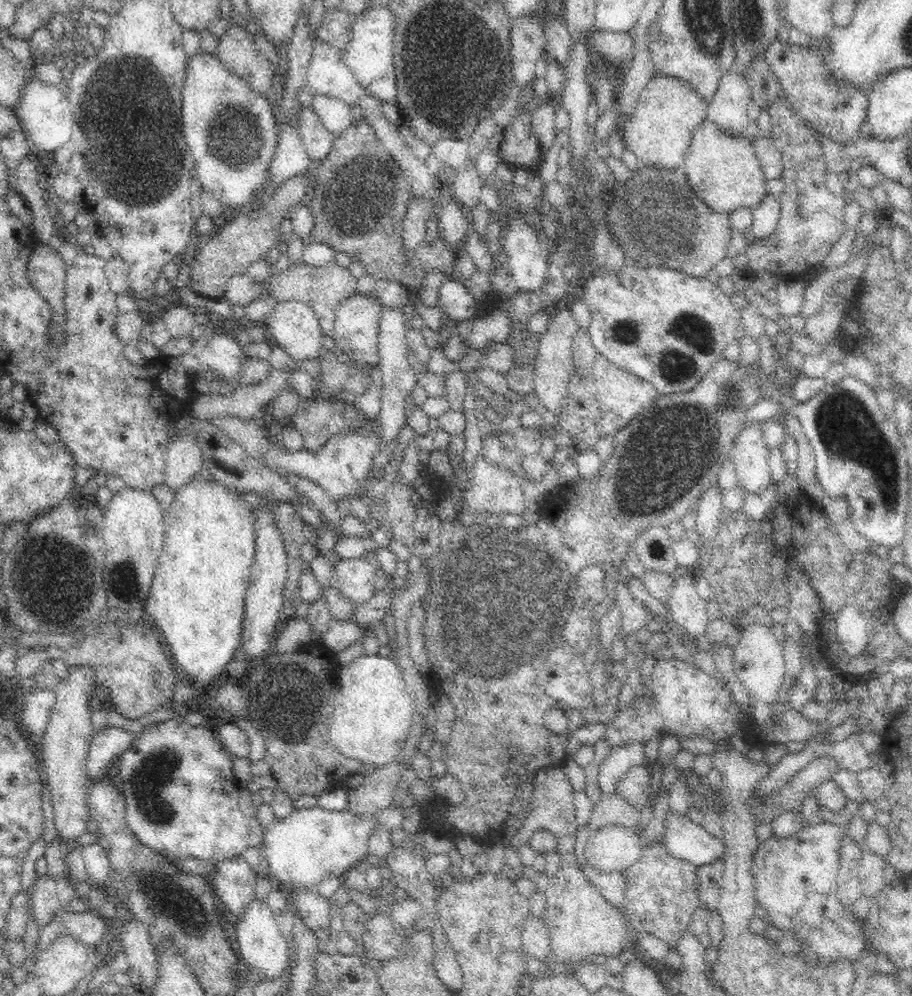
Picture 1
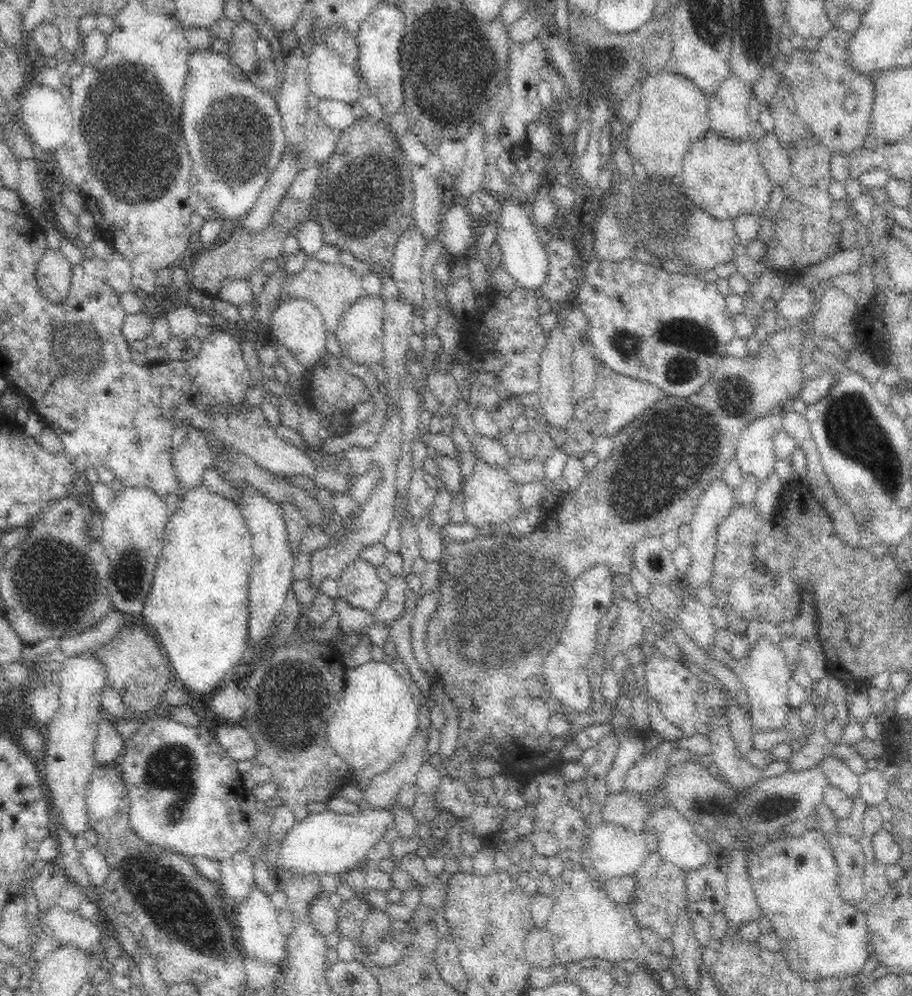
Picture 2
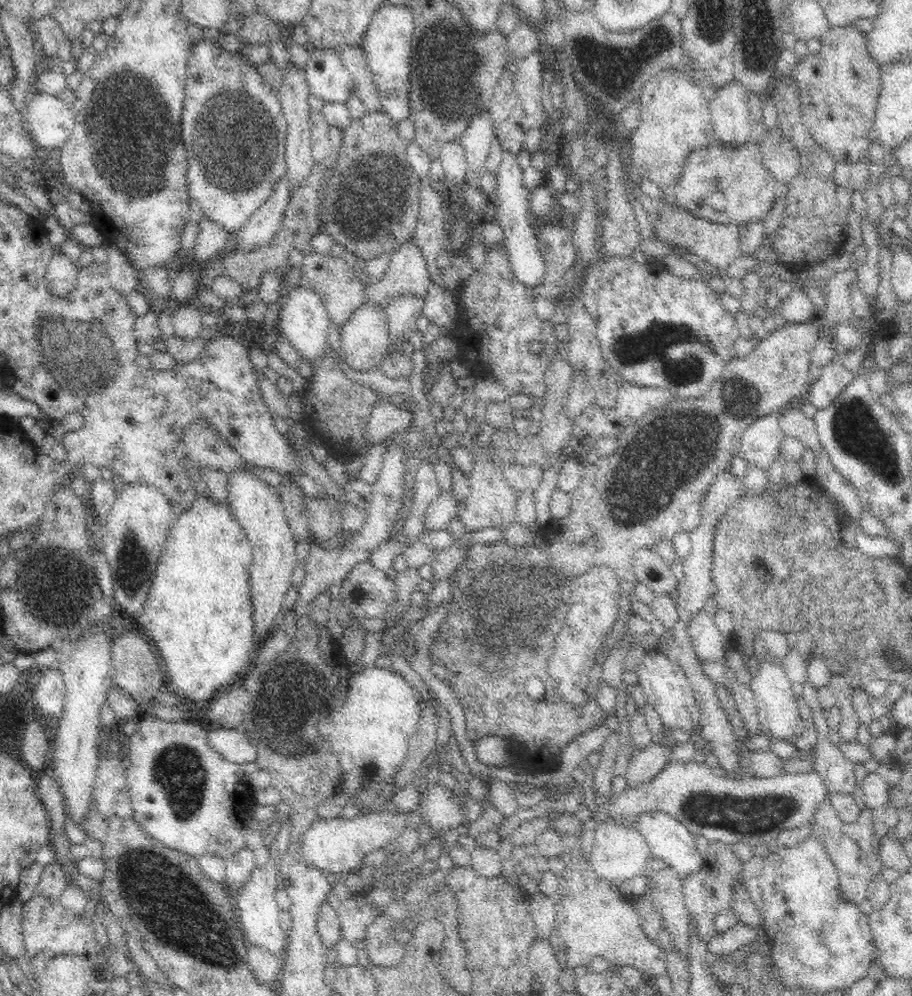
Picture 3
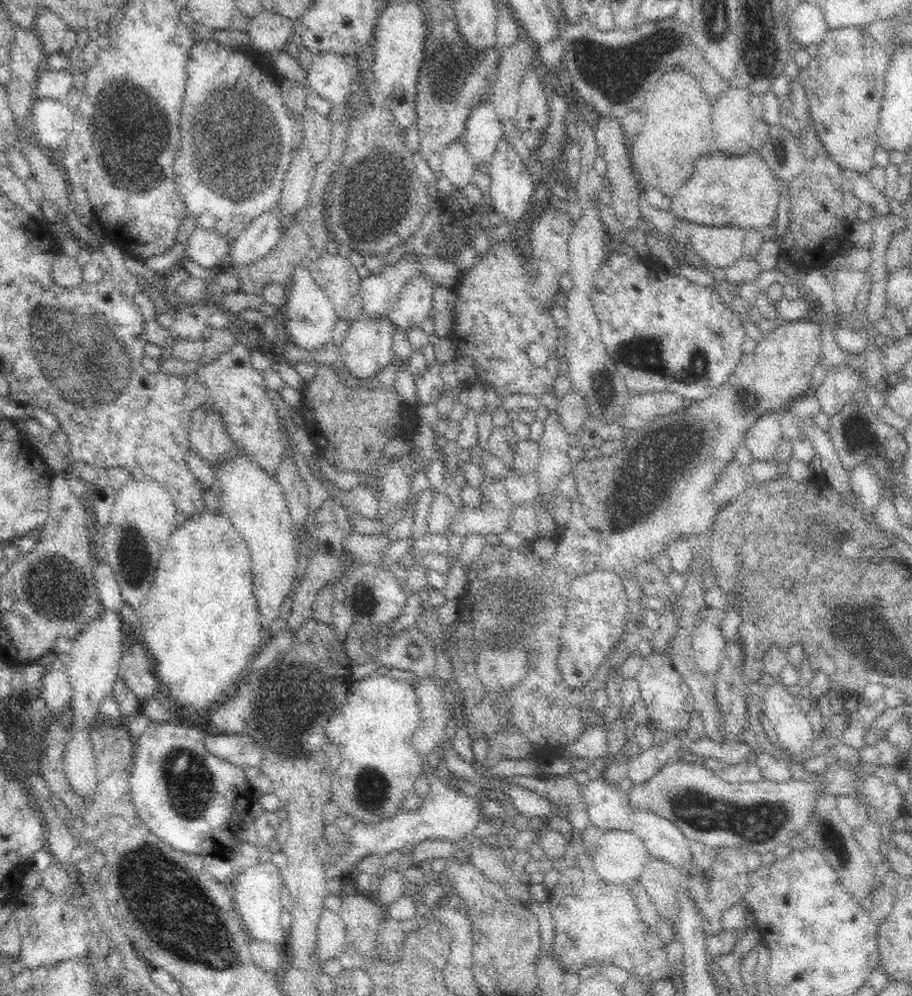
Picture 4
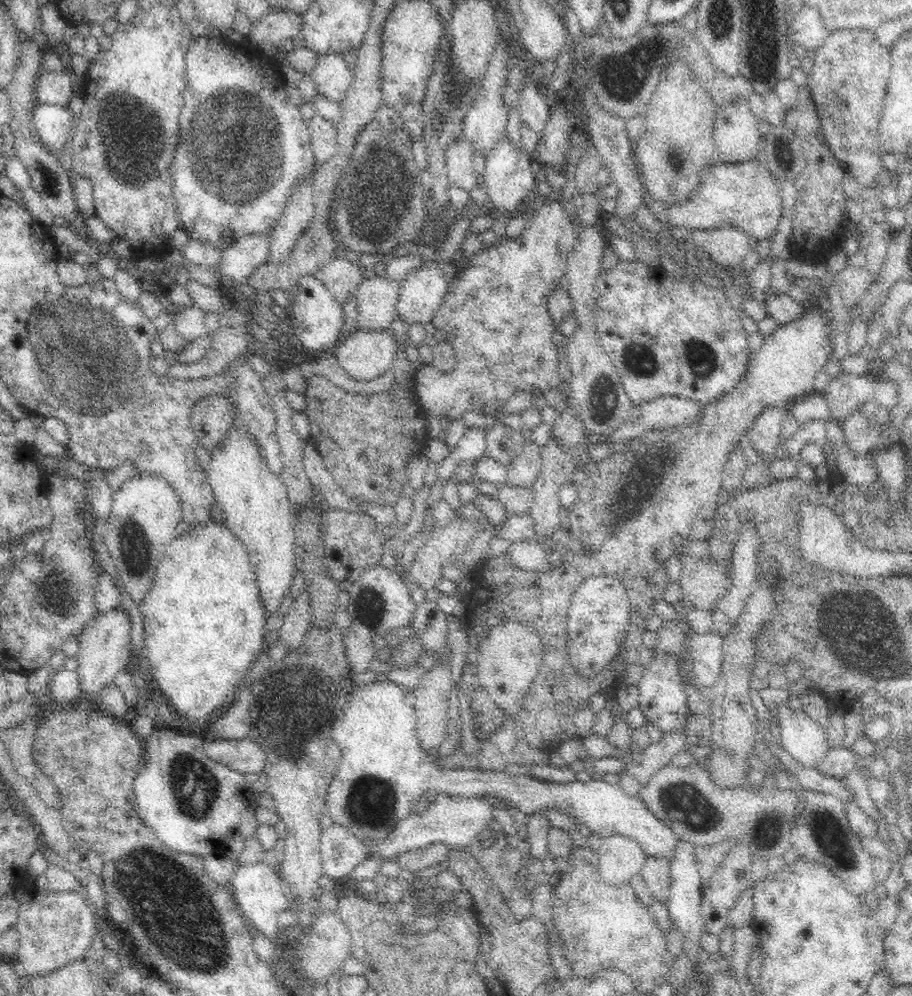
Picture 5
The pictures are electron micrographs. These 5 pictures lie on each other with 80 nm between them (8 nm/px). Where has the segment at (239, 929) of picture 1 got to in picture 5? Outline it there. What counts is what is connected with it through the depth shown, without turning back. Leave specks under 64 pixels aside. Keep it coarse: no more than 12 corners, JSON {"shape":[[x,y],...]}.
{"shape":[[238,865],[229,883],[254,932],[271,940],[286,910],[278,869]]}

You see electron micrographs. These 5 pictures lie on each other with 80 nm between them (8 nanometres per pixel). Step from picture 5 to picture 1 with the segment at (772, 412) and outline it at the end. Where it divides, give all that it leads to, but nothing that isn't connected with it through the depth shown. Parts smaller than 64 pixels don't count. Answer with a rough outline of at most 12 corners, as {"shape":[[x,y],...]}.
{"shape":[[763,422],[746,424],[732,448],[739,487],[760,493],[770,483]]}

